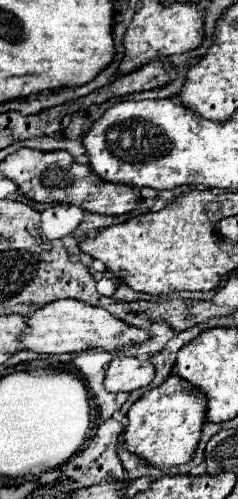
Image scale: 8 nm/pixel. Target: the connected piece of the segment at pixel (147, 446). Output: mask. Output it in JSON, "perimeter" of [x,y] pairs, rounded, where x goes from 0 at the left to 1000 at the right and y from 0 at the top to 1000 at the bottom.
{"perimeter":[[[714,752],[672,776],[605,788],[538,824],[538,856],[521,864],[529,900],[605,916],[622,928],[655,936],[723,936],[756,928],[790,928],[832,892],[849,852],[866,844],[866,800],[748,760],[748,752]]]}

